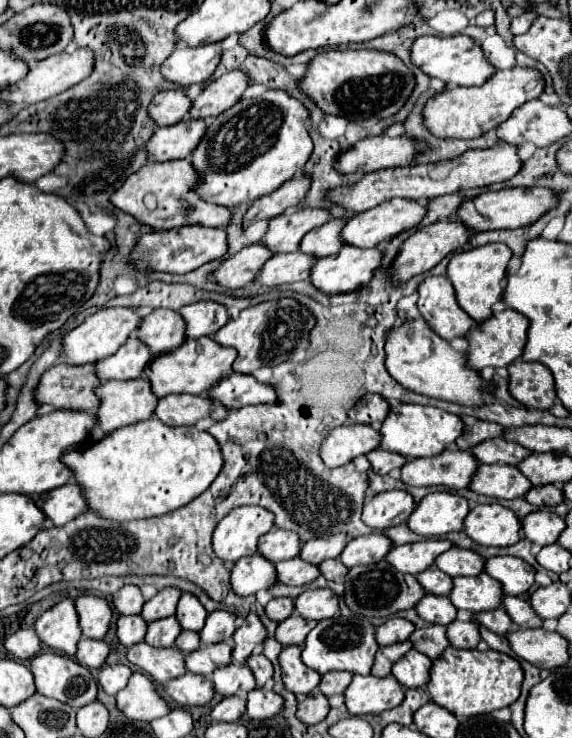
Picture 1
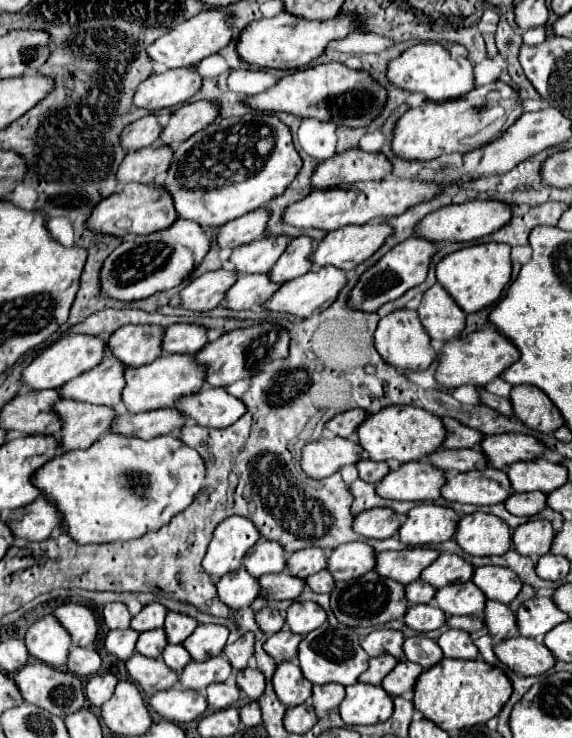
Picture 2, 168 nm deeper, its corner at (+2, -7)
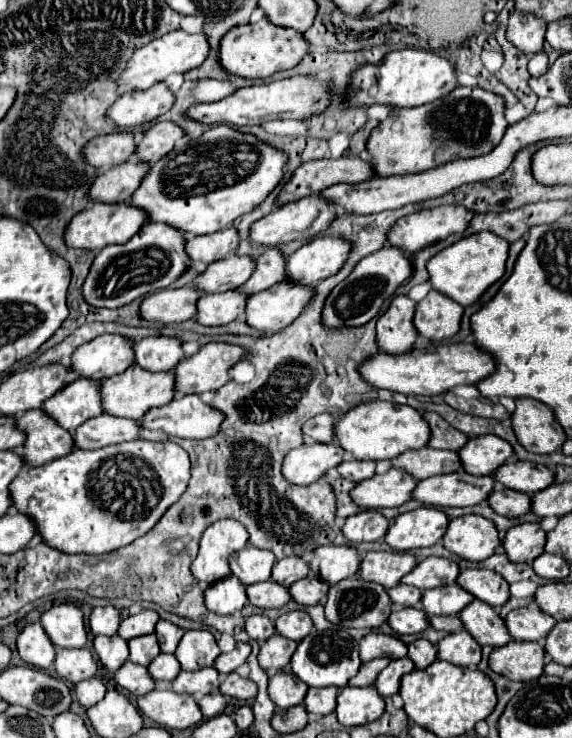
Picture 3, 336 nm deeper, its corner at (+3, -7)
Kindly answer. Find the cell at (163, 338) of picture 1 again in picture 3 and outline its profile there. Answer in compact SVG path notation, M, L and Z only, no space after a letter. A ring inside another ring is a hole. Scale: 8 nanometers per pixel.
M104 334L74 350L70 370L82 378L104 380L118 372L124 372L132 364L132 342L118 334Z

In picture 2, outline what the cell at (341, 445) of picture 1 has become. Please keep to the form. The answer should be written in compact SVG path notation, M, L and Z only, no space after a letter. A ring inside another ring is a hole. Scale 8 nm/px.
M321 438L303 448L303 470L311 478L327 478L347 464L357 464L363 458L363 448L349 438Z

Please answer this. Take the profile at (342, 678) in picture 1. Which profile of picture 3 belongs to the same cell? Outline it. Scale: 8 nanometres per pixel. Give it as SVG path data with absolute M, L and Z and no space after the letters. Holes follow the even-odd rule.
M328 686L328 688L308 688L308 694L304 698L304 708L308 714L316 716L326 716L334 712L336 708L336 694L338 688Z

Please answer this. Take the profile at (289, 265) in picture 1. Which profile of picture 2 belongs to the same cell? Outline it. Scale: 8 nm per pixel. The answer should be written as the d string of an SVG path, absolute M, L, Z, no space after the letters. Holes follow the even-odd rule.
M267 274L239 276L239 282L227 290L223 306L231 310L249 310L253 306L263 306L279 286L283 284L271 284L271 278Z

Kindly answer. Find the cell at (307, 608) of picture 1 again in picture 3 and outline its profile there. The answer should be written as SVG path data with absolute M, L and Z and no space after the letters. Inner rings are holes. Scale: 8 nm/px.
M294 610L294 612L286 612L282 614L276 622L274 628L280 636L290 638L294 642L300 642L302 638L306 638L306 634L312 630L312 620L306 612L302 610Z

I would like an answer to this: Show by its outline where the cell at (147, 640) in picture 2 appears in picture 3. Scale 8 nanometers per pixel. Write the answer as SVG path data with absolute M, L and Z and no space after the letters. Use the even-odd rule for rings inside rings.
M154 634L130 640L128 648L130 648L130 658L128 660L134 662L134 664L140 664L140 666L148 666L150 660L154 660L160 654L158 640L156 640Z

